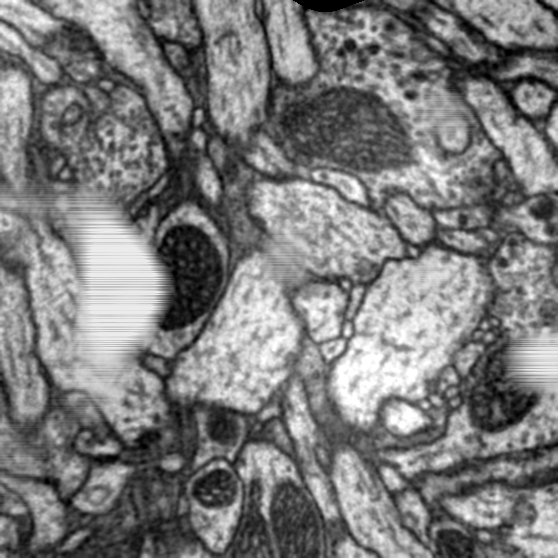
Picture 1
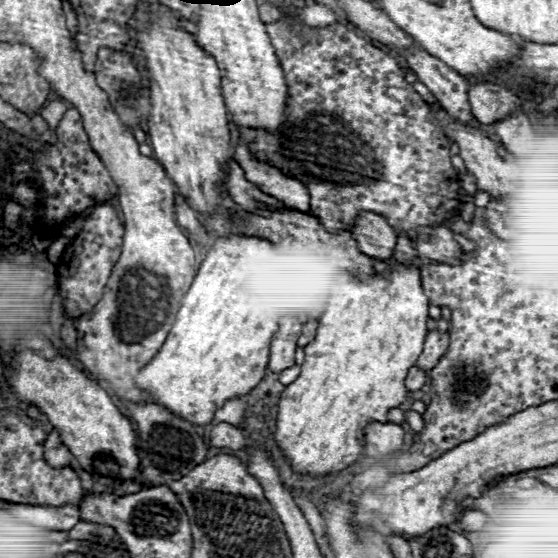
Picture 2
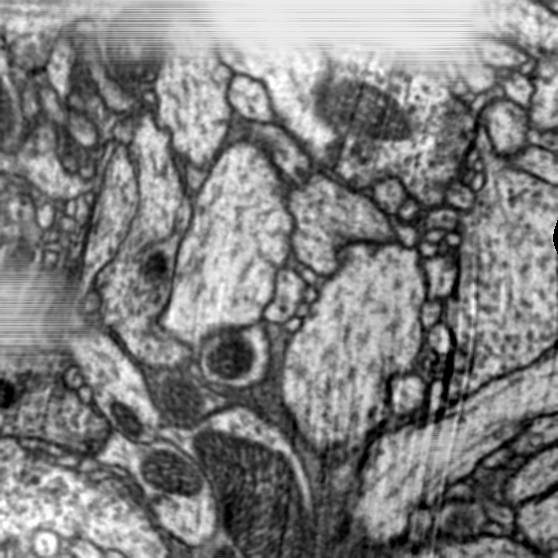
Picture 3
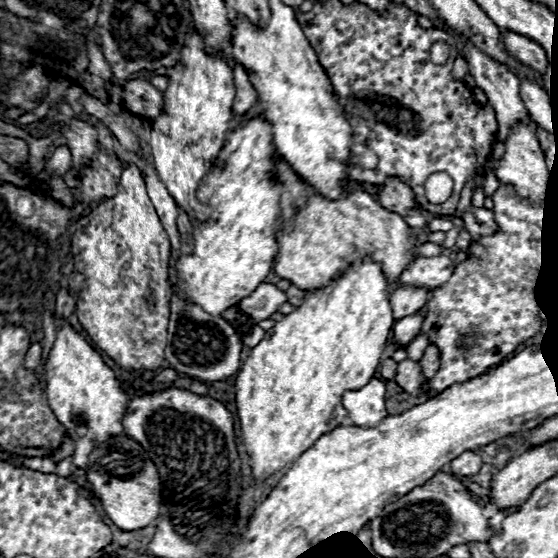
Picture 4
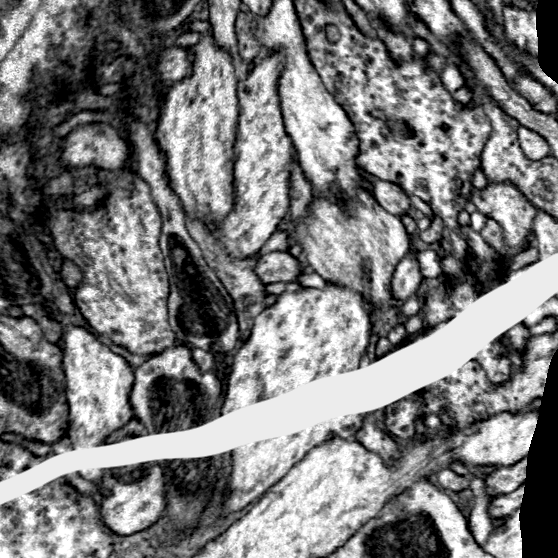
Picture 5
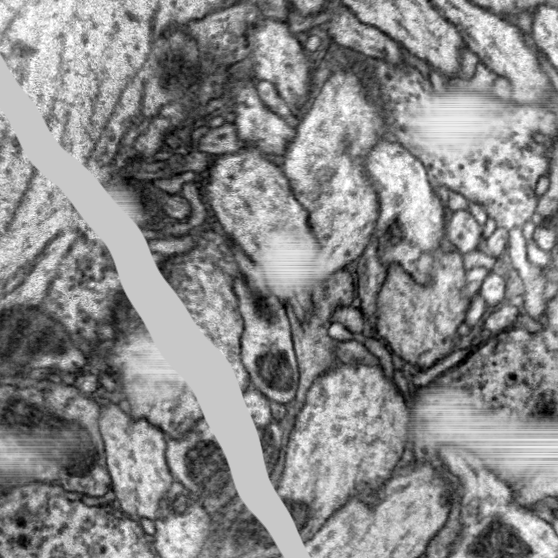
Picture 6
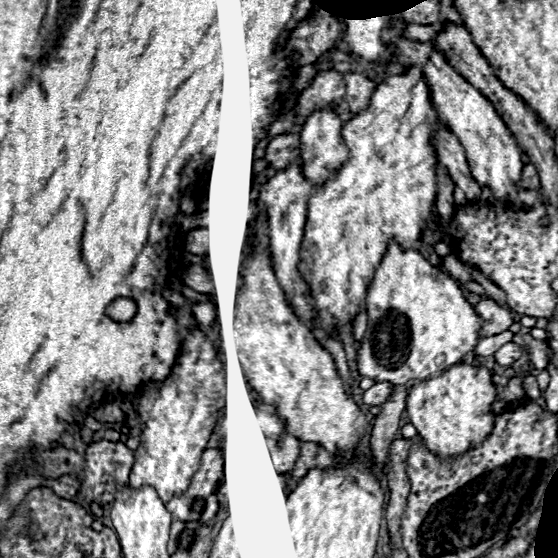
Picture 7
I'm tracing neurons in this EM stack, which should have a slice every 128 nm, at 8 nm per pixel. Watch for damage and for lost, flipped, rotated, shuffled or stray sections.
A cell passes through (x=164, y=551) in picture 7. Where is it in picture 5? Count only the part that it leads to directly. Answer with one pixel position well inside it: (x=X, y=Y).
(x=101, y=387)

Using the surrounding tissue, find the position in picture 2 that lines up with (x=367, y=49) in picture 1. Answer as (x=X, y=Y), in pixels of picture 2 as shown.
(x=329, y=61)

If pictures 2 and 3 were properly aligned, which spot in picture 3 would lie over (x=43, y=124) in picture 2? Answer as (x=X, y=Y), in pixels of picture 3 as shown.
(x=51, y=79)

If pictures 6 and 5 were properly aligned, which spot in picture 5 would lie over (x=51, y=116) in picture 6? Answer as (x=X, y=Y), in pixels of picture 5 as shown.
(x=24, y=40)

